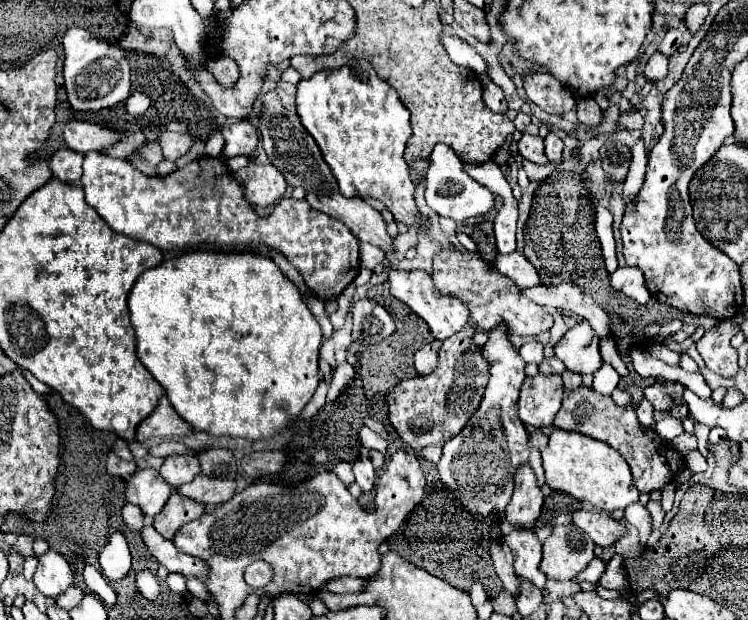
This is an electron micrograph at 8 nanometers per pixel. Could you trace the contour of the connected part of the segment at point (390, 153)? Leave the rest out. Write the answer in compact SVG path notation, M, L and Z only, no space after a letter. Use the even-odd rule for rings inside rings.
M354 60L350 62L350 66L342 66L338 70L324 70L308 80L300 80L296 94L296 110L304 128L314 136L316 144L320 146L322 156L328 162L342 196L376 198L386 204L386 208L394 214L396 222L418 228L428 226L428 218L418 210L414 202L414 184L408 176L408 164L404 162L404 148L412 136L410 112L400 102L396 90L382 82L368 62Z

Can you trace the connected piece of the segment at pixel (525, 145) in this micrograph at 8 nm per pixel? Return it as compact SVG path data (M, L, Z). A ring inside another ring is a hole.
M522 134L522 138L518 140L518 154L530 162L536 162L536 164L548 162L548 158L544 154L544 140L540 136Z

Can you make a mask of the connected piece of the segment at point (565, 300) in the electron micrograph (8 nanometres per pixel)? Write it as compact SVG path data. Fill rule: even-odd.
M558 284L558 286L534 286L534 288L520 288L520 292L530 298L532 302L548 308L562 308L574 312L588 320L588 324L596 330L602 338L610 330L610 320L606 312L586 294L582 294L574 284Z

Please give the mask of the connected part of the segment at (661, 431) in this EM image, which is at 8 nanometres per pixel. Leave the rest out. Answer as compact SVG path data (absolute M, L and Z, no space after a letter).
M670 414L670 416L666 416L666 418L662 418L662 420L656 422L656 432L658 432L658 436L660 436L662 440L670 442L670 440L674 440L676 436L680 436L680 434L684 432L682 420L678 420L676 416Z

